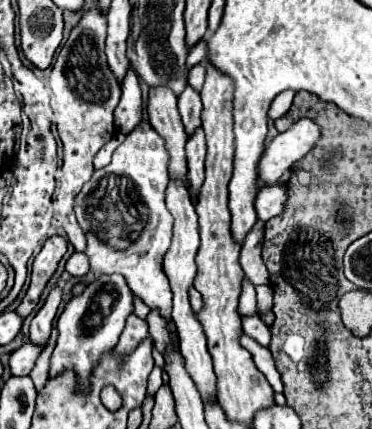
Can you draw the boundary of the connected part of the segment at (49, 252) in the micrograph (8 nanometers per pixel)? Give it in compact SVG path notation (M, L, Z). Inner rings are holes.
M52 236L44 242L40 254L36 256L34 264L32 264L32 278L30 278L30 288L26 290L26 296L22 298L20 306L16 308L18 316L26 318L34 306L38 304L38 298L46 286L46 282L50 280L50 276L54 274L54 270L58 268L60 258L66 254L66 246L68 242L60 236Z

